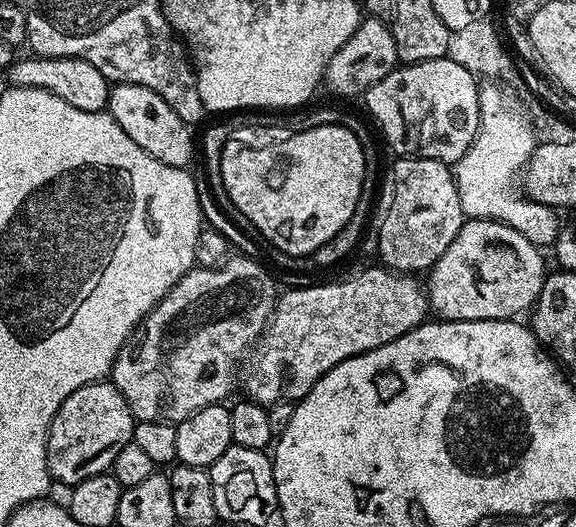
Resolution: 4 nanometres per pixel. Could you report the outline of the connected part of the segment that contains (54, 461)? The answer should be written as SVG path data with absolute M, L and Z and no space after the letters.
M109 382L88 383L83 389L75 389L75 393L59 405L59 413L55 413L51 421L47 461L43 467L49 470L51 478L66 483L66 488L72 489L79 481L87 481L87 477L106 474L123 447L133 441L133 410L123 397L120 386Z

